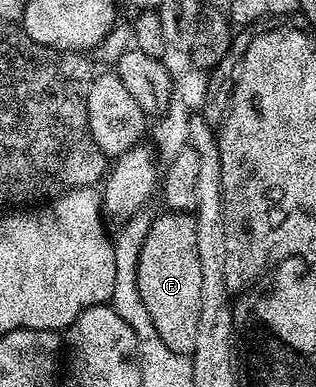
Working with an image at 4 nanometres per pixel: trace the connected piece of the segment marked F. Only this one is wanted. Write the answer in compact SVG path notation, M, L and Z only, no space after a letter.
M162 211L148 227L136 267L140 299L152 315L156 335L176 355L190 357L196 347L196 322L200 320L200 255L196 252L196 223L189 213Z

